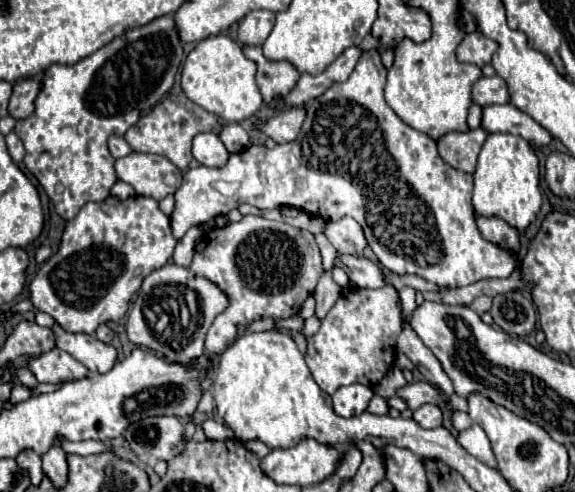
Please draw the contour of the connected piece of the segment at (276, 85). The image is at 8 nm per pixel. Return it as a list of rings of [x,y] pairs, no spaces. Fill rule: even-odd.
[[[244,46],[244,56],[246,56],[248,60],[254,60],[256,66],[258,66],[258,70],[256,70],[256,84],[258,84],[258,88],[260,88],[260,94],[262,94],[266,106],[268,106],[272,100],[284,98],[288,92],[292,92],[292,88],[296,86],[296,82],[298,82],[298,78],[300,78],[298,70],[296,70],[290,62],[270,62],[270,60],[266,60],[260,46]]]

